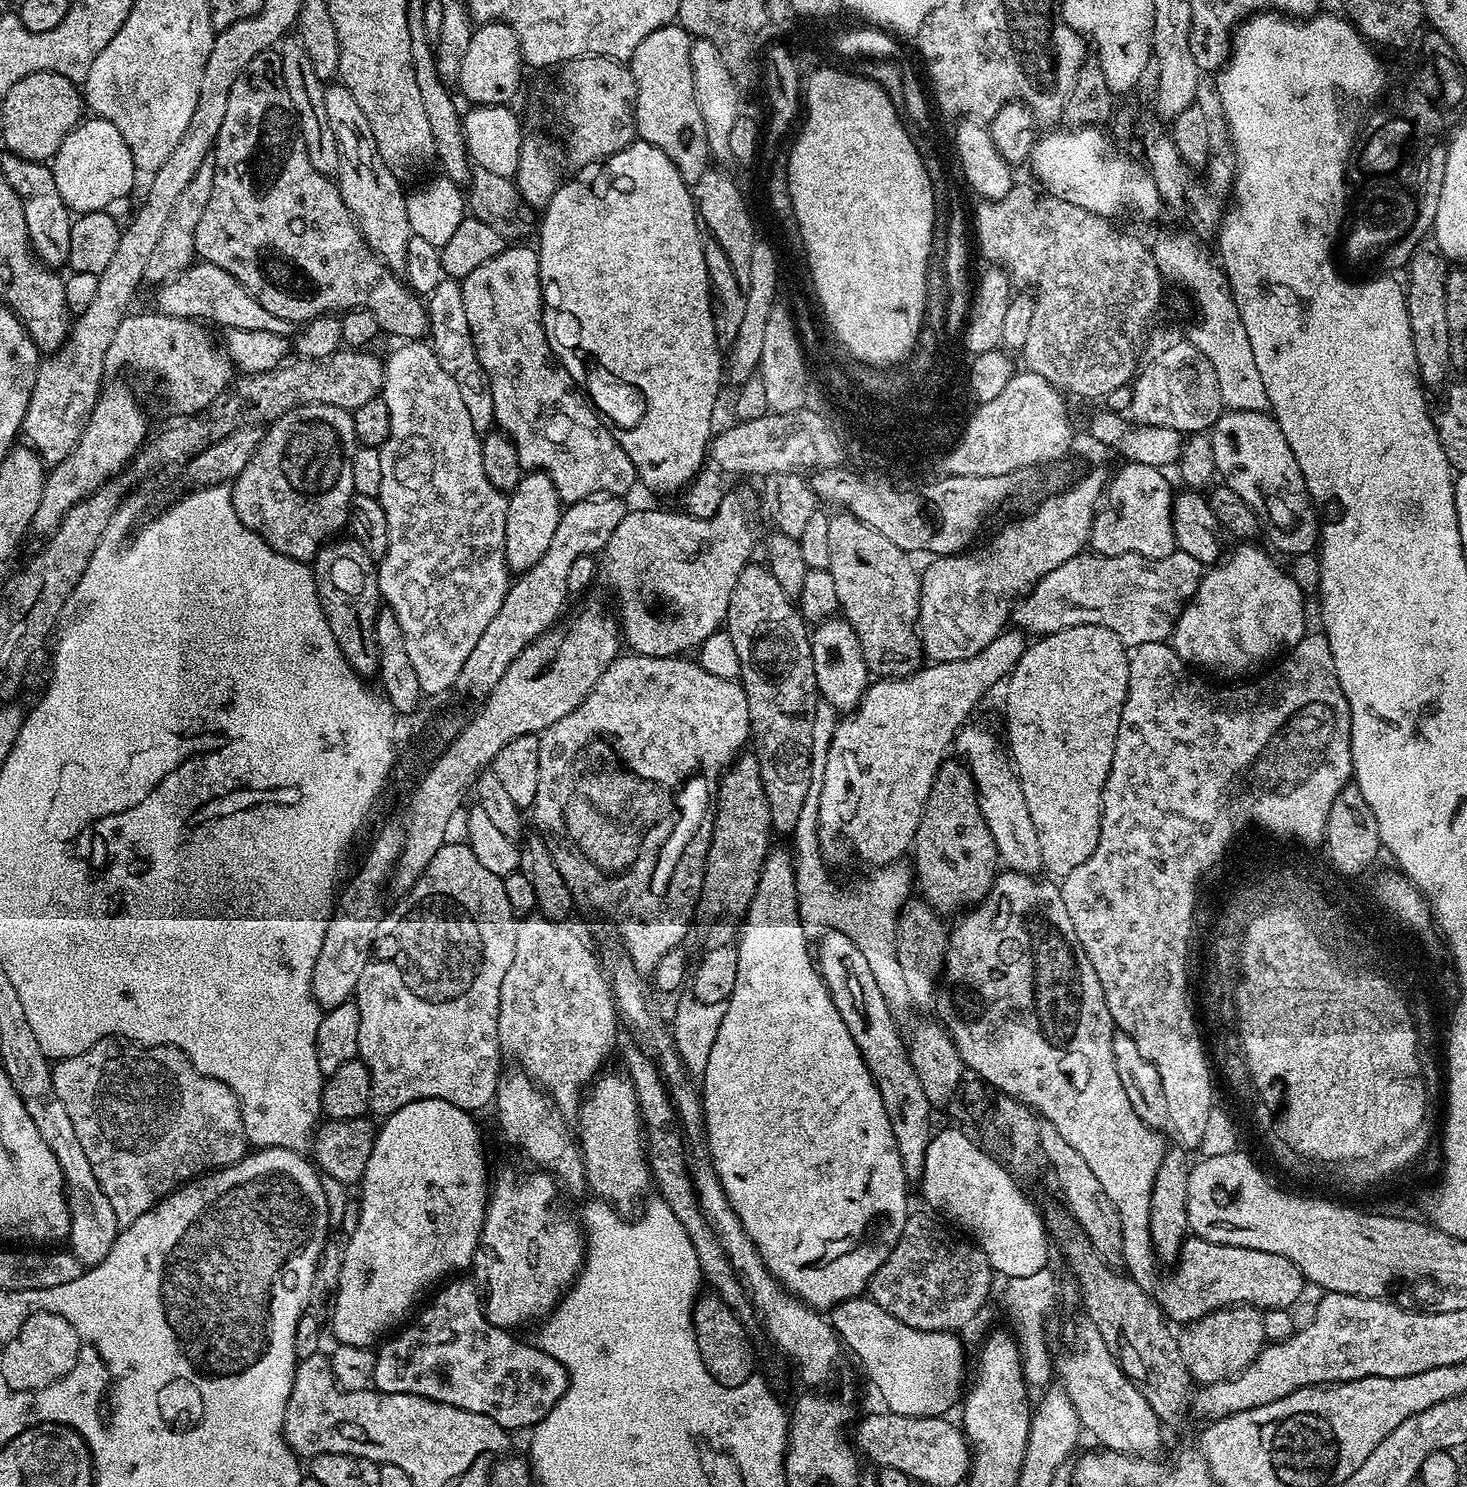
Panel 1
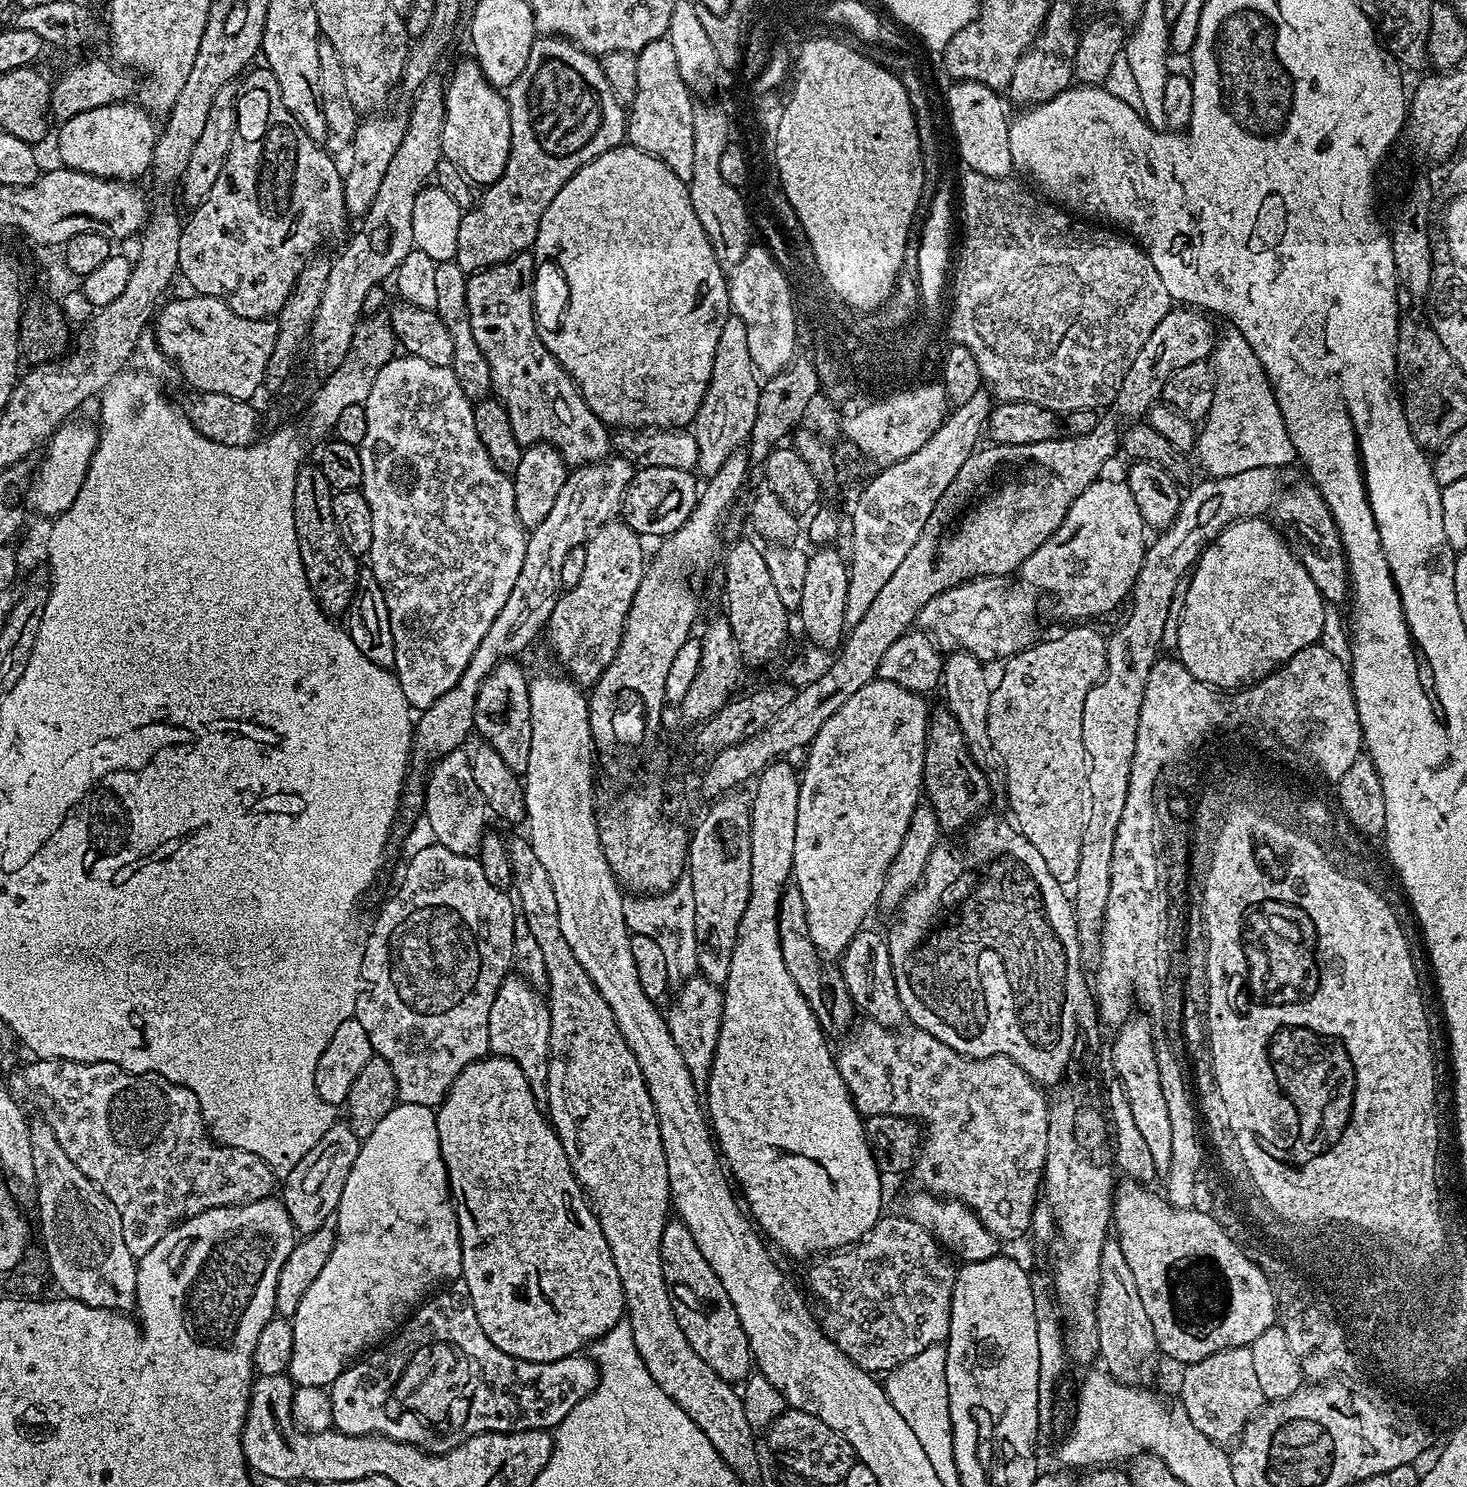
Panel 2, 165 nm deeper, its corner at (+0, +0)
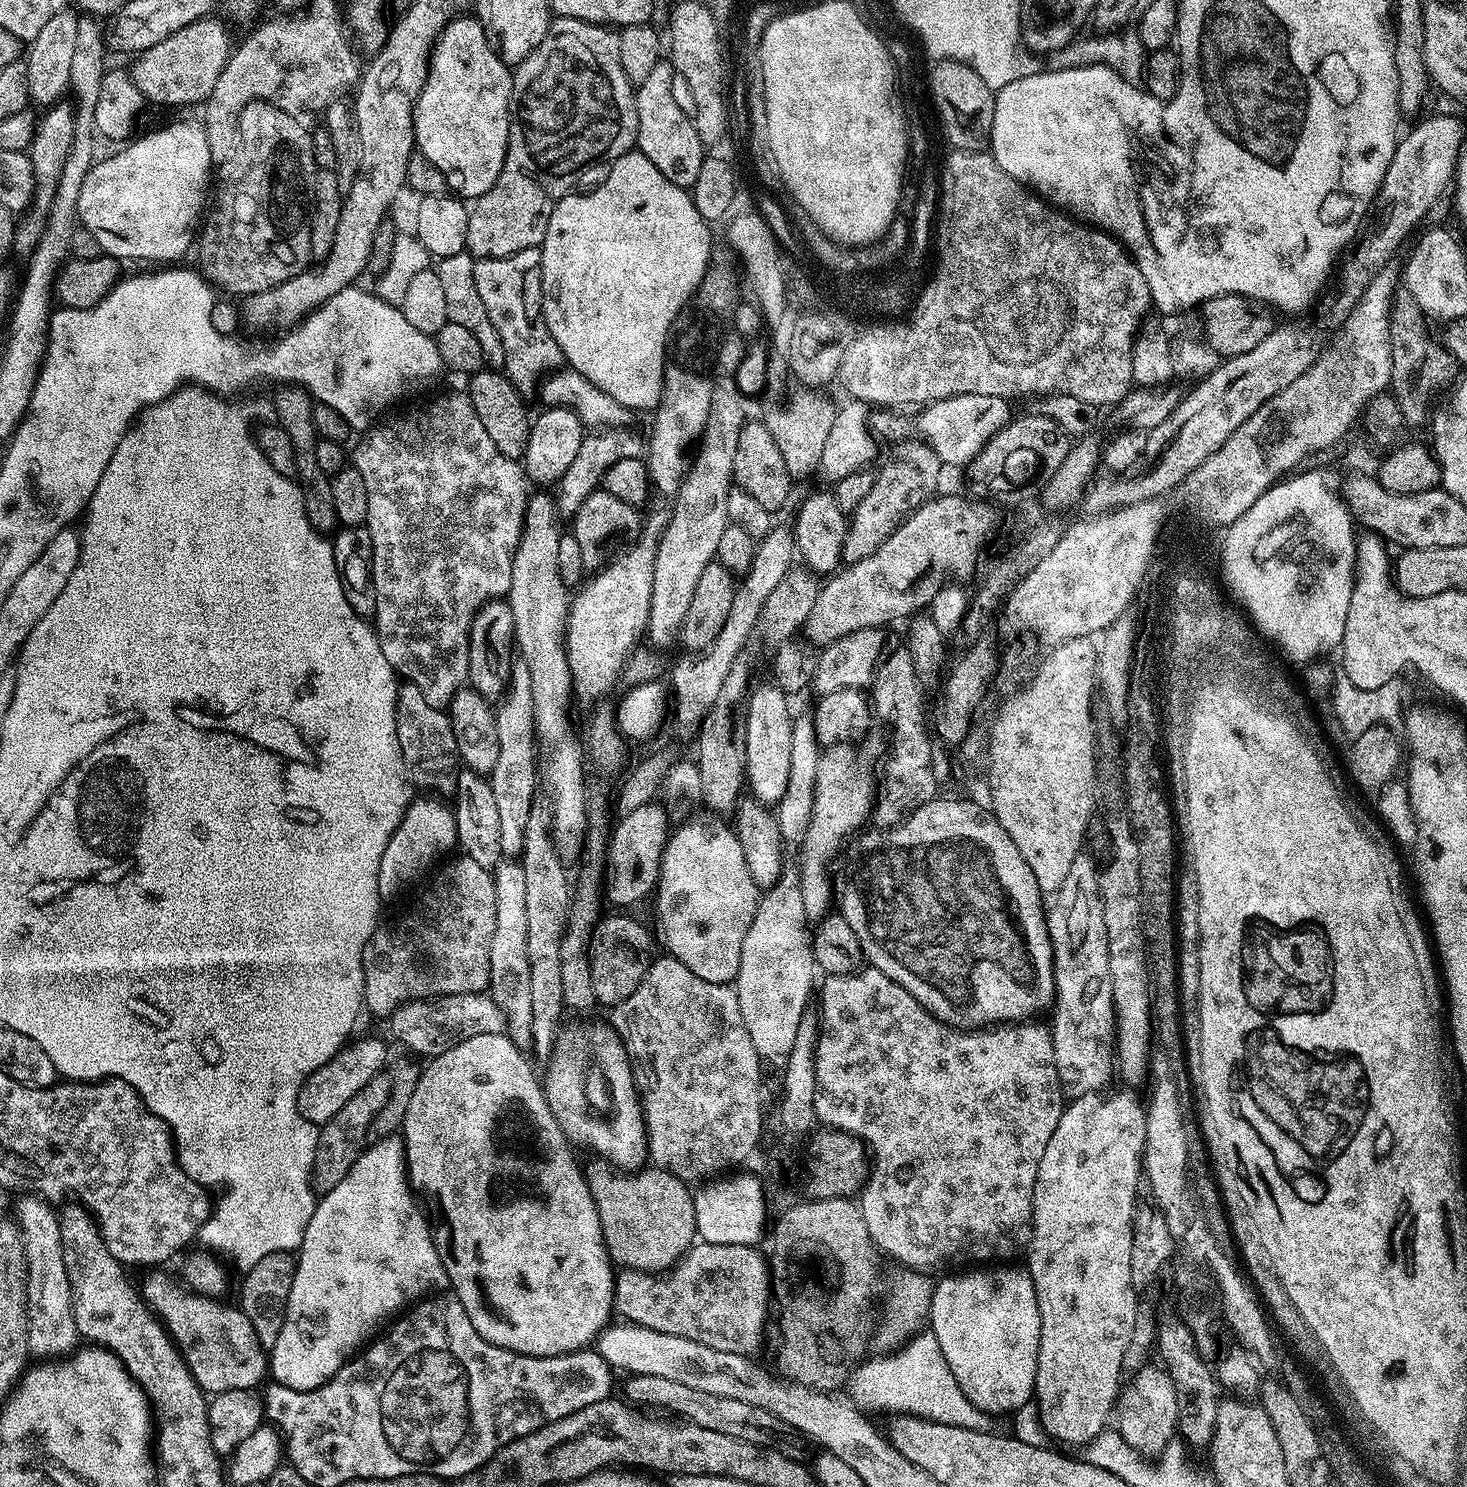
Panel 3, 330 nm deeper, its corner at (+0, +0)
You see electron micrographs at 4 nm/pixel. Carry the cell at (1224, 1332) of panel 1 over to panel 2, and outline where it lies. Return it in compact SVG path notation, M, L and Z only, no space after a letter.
M1250 1347L1215 1352L1210 1354L1210 1358L1202 1358L1202 1362L1187 1365L1183 1372L1179 1403L1183 1404L1190 1422L1194 1422L1198 1431L1221 1446L1227 1445L1227 1440L1235 1441L1243 1433L1248 1421L1266 1403L1262 1389L1258 1386Z

